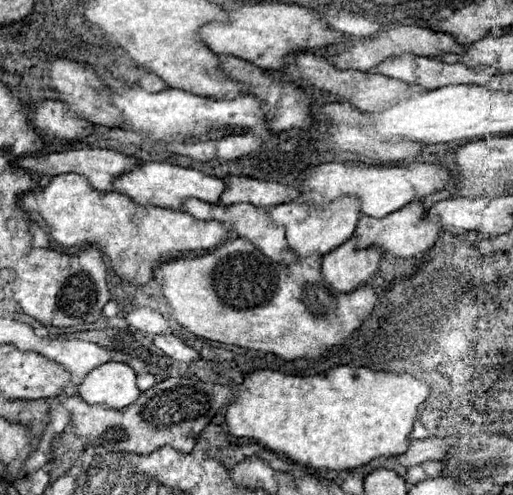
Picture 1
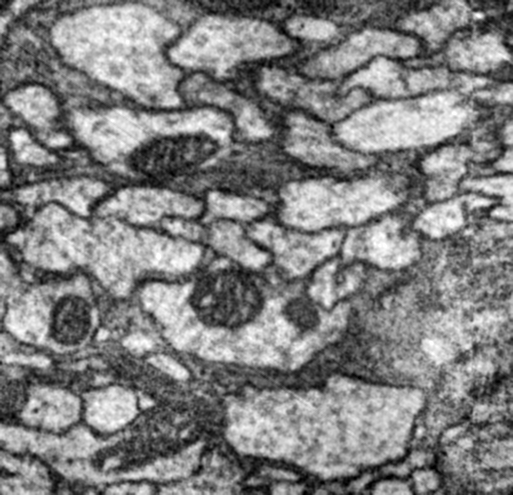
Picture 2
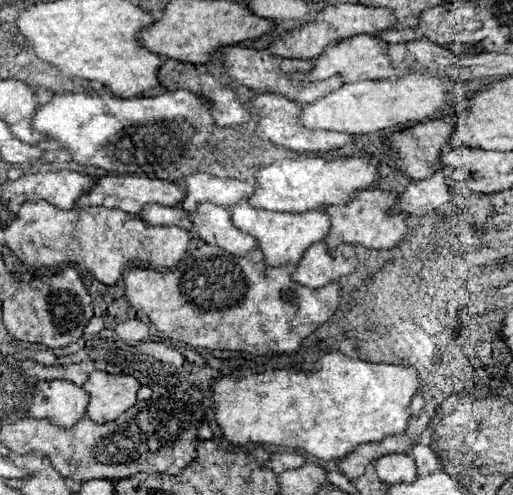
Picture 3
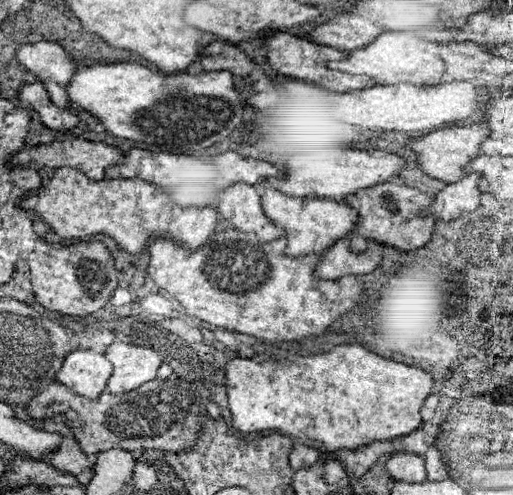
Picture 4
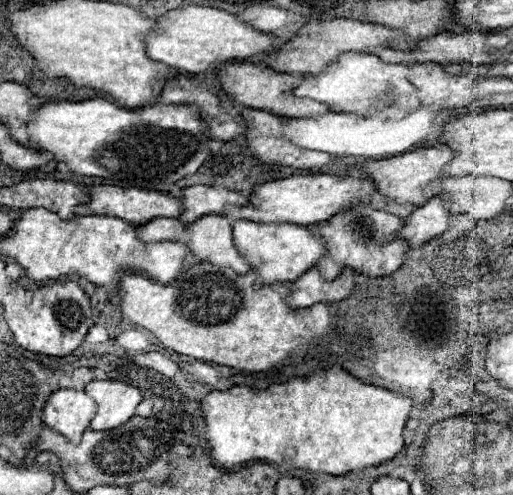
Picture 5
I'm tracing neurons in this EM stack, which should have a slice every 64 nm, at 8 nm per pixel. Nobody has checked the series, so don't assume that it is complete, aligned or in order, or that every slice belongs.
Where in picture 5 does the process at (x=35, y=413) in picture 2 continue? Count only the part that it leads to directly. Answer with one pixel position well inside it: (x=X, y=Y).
(x=71, y=412)

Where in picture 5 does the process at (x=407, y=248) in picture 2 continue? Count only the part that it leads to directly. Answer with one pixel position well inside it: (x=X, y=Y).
(x=366, y=241)

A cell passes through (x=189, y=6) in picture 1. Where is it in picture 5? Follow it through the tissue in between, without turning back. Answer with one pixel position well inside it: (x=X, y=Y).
(x=96, y=45)

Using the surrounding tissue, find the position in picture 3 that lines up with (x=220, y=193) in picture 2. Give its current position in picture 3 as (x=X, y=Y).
(x=209, y=178)

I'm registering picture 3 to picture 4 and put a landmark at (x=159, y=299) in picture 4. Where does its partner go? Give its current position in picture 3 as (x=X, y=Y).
(x=133, y=323)

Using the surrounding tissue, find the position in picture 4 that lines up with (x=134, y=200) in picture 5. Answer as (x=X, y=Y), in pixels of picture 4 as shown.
(x=162, y=165)

